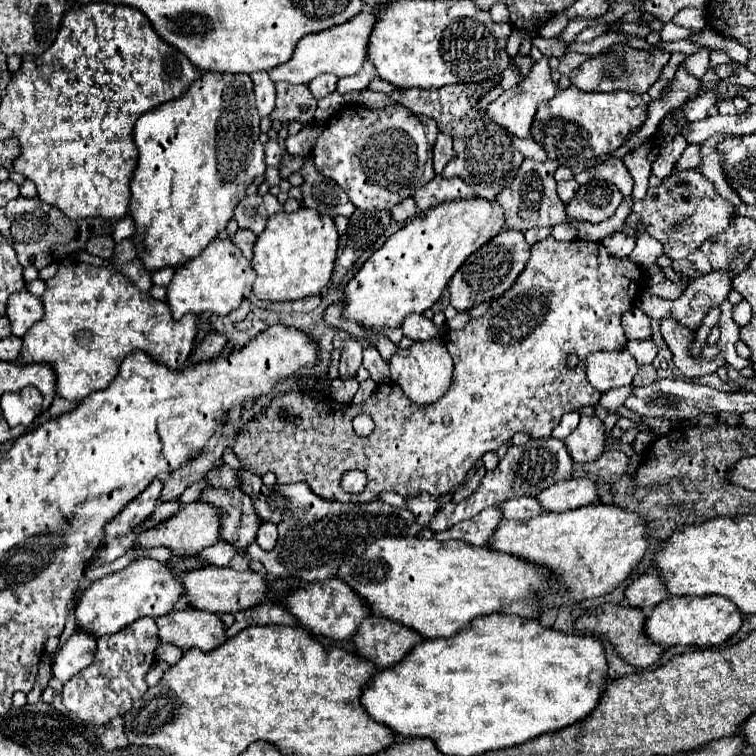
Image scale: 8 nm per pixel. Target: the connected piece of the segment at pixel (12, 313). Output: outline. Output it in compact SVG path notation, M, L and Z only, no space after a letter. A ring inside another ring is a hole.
M24 290L8 298L6 316L12 322L12 334L24 336L24 332L28 332L28 328L32 328L32 324L36 324L44 316L44 308L38 296Z

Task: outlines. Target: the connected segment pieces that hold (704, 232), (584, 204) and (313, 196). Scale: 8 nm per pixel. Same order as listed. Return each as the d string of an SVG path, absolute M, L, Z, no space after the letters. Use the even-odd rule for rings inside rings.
M694 168L676 172L668 176L660 186L648 188L646 196L634 202L632 212L640 216L646 232L664 244L664 254L672 260L686 258L688 254L698 250L704 240L728 230L734 218L732 204L718 196L714 184Z
M590 182L580 186L576 196L568 202L568 216L598 224L616 212L620 200L622 194L614 184Z
M312 156L302 158L302 202L306 208L320 210L322 214L336 218L336 216L352 216L356 206L350 202L346 192L334 182L322 176L316 166L312 164Z

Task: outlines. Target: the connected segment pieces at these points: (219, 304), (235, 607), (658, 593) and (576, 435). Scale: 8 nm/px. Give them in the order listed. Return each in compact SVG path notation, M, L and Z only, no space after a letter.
M212 240L200 256L184 262L176 268L172 282L168 284L168 304L172 310L174 320L180 320L184 314L200 314L200 312L214 312L214 314L228 314L232 312L250 292L256 272L250 268L252 264L244 258L240 248L232 244L232 240Z
M206 566L200 570L182 572L180 580L184 582L184 596L188 604L200 610L214 612L214 614L222 614L222 612L236 614L240 610L258 606L262 598L266 596L266 586L268 586L266 578L258 572L252 572L252 570L236 572L232 568L218 568L218 566Z
M642 574L626 588L626 598L630 606L648 610L660 604L660 600L666 600L668 590L664 588L660 574Z
M580 416L576 430L564 440L574 462L592 462L604 452L604 426L596 416Z

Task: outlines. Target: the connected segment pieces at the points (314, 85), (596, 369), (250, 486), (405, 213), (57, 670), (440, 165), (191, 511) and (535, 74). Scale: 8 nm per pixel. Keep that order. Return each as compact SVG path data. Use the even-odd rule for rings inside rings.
M320 74L318 78L314 78L314 80L308 84L308 88L310 88L312 96L314 96L316 100L320 100L320 98L324 98L324 96L328 96L330 92L336 90L336 82L338 82L336 76L332 76L332 74Z
M628 350L596 352L586 360L588 382L598 392L608 392L616 386L632 384L636 370L638 370L636 360L628 354Z
M242 470L240 490L244 490L262 520L272 520L278 526L278 542L272 552L258 550L250 546L246 552L252 560L260 560L270 578L300 578L306 582L328 580L336 576L336 568L350 556L362 556L368 544L380 538L416 538L420 534L420 524L416 524L414 514L406 508L396 508L382 502L368 504L342 504L330 502L316 496L304 482L296 484L274 484L266 488L262 480Z
M404 198L400 204L396 204L392 208L392 218L406 224L408 220L412 220L416 216L416 202L414 198Z
M76 630L58 652L52 666L52 676L56 676L60 682L66 682L80 670L88 668L94 656L96 656L96 636L84 630Z
M444 132L438 134L436 146L434 146L434 170L436 170L436 174L440 174L444 170L444 166L450 162L450 158L454 154L452 144L454 144L452 136L448 136Z
M194 500L194 502L184 504L170 520L144 532L138 538L136 546L142 546L142 548L166 546L182 554L198 554L206 546L214 546L218 540L220 540L220 522L216 520L216 508L212 508L212 504L200 504L198 500Z
M544 56L532 66L532 72L528 72L528 76L518 86L514 86L510 90L504 90L502 96L498 96L494 102L488 104L488 118L492 122L496 122L498 126L506 128L510 134L514 134L518 138L526 138L530 134L530 124L532 124L534 114L536 114L536 108L540 106L540 102L550 100L554 94L556 94L556 86L550 78L548 58Z

